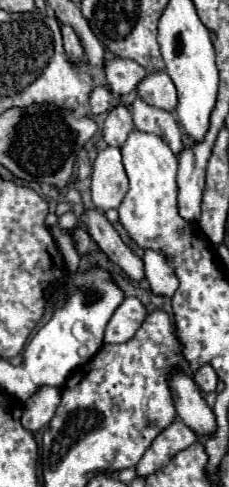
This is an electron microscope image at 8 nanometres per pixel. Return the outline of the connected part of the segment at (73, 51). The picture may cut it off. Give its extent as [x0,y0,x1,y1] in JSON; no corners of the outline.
[62,25,84,61]

